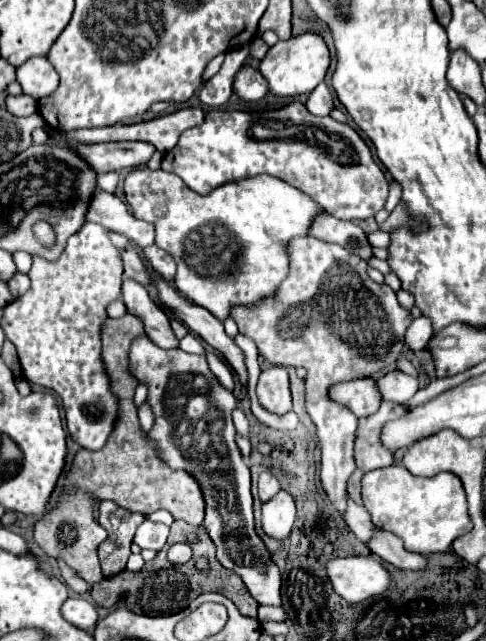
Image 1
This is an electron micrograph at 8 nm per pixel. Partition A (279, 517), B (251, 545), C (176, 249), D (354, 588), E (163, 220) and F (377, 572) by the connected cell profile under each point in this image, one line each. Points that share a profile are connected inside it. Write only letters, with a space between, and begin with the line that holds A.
A
B
C E
D F

